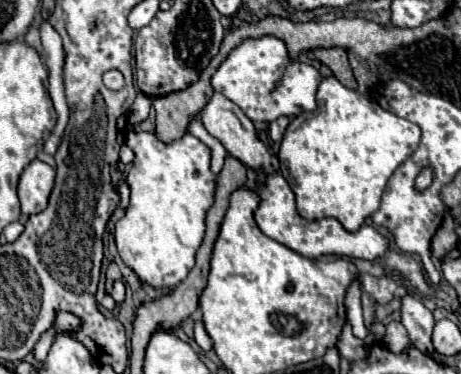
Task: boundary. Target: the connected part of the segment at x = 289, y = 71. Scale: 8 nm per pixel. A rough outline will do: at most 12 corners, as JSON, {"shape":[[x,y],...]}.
{"shape":[[243,40],[211,86],[257,122],[317,108],[319,70]]}

